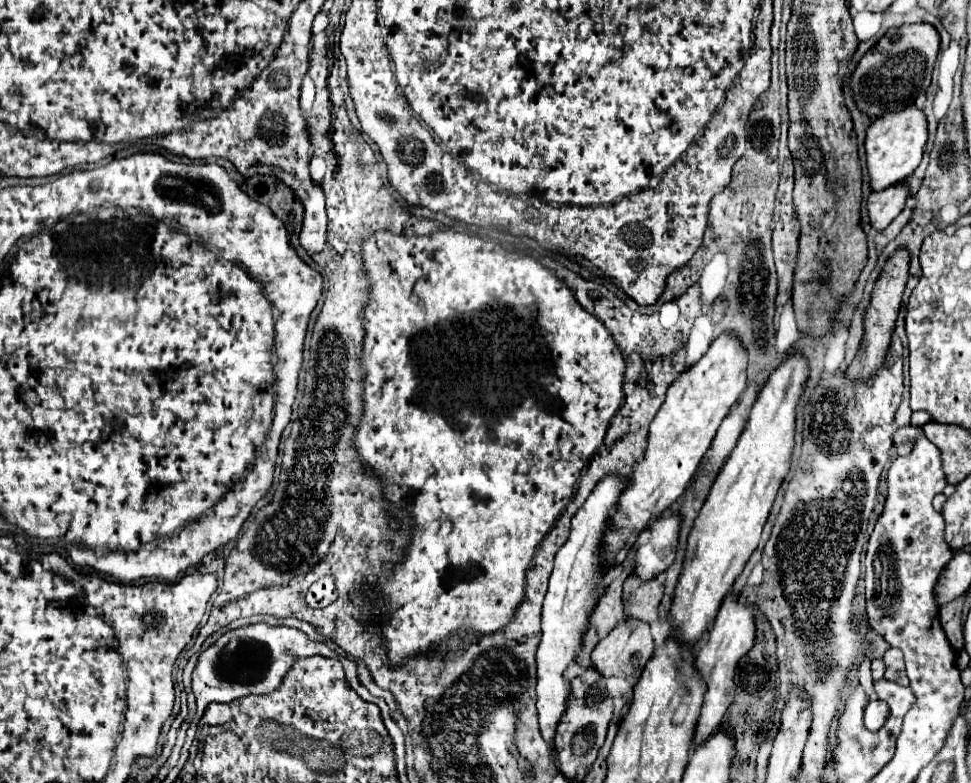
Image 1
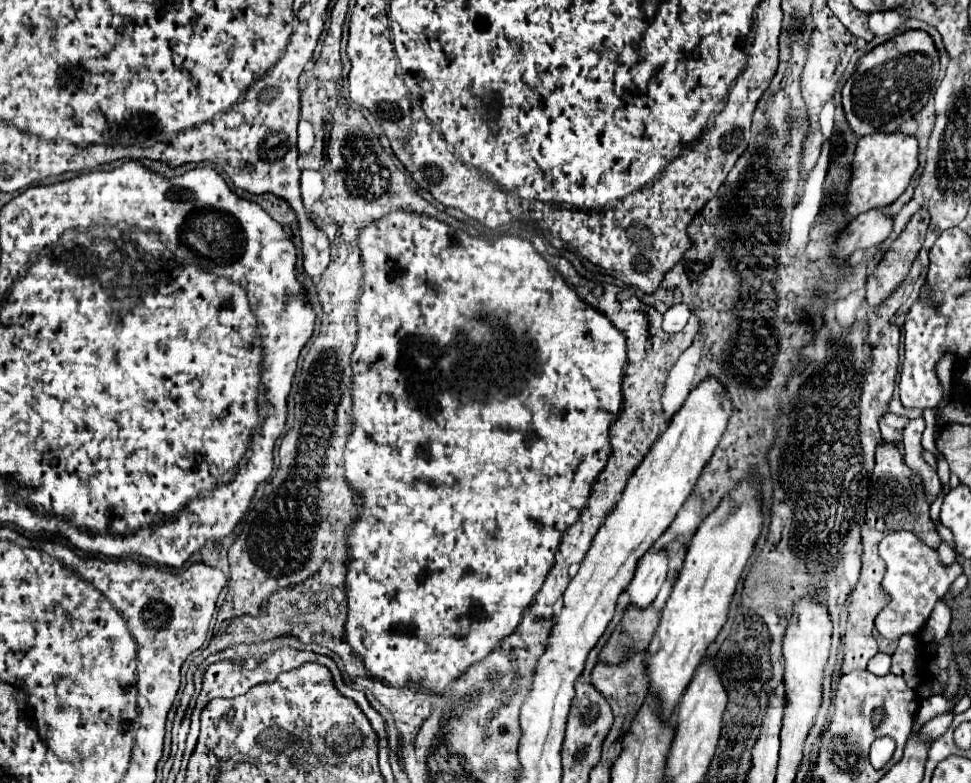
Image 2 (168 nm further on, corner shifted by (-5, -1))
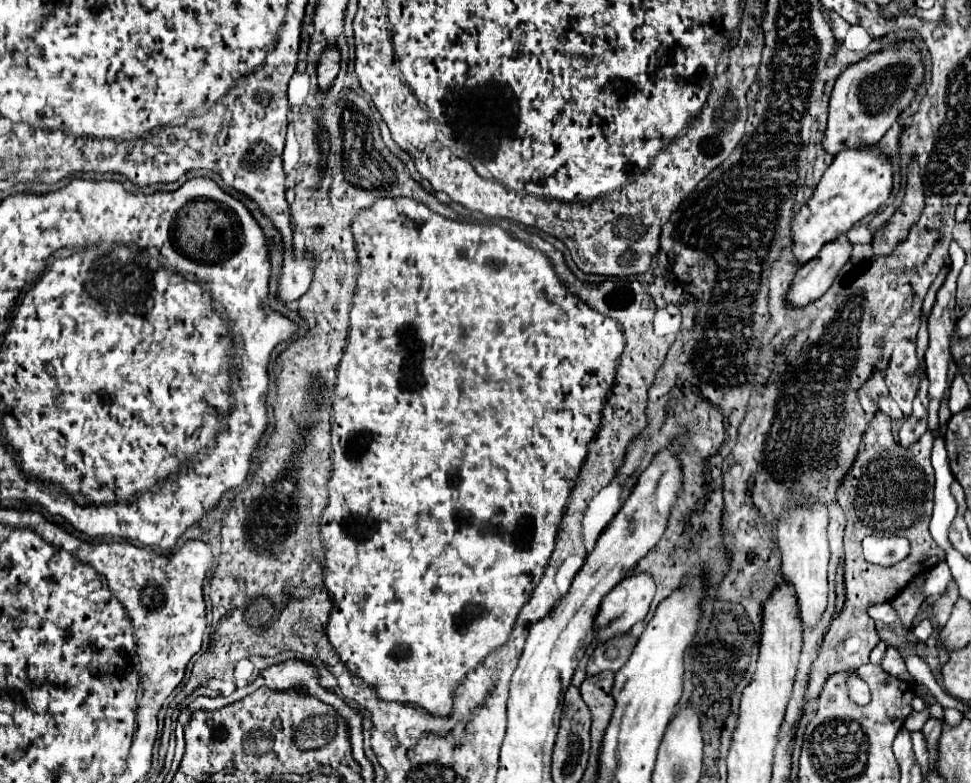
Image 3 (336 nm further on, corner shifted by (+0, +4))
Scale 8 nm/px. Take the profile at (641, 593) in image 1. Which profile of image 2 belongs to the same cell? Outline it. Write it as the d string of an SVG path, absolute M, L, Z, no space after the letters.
M629 606L623 614L621 626L613 630L607 644L601 648L599 662L621 664L627 660L629 652L643 652L649 646L657 624L659 612L655 612L653 606L645 610Z

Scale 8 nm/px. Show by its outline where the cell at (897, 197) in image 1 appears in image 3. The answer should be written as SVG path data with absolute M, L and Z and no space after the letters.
M846 233L838 235L834 241L826 243L820 253L808 261L808 265L802 265L790 285L788 301L794 307L808 305L810 301L816 301L830 289L834 277L838 271L846 265L852 253L852 243L848 241Z

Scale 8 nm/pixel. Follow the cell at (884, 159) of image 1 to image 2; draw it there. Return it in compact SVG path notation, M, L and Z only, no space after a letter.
M901 132L893 134L869 134L861 138L855 146L855 156L851 162L851 180L847 184L847 198L845 198L845 222L855 220L855 216L873 210L873 208L887 208L891 206L911 182L913 172L919 166L917 160L919 142L913 136L905 136Z

